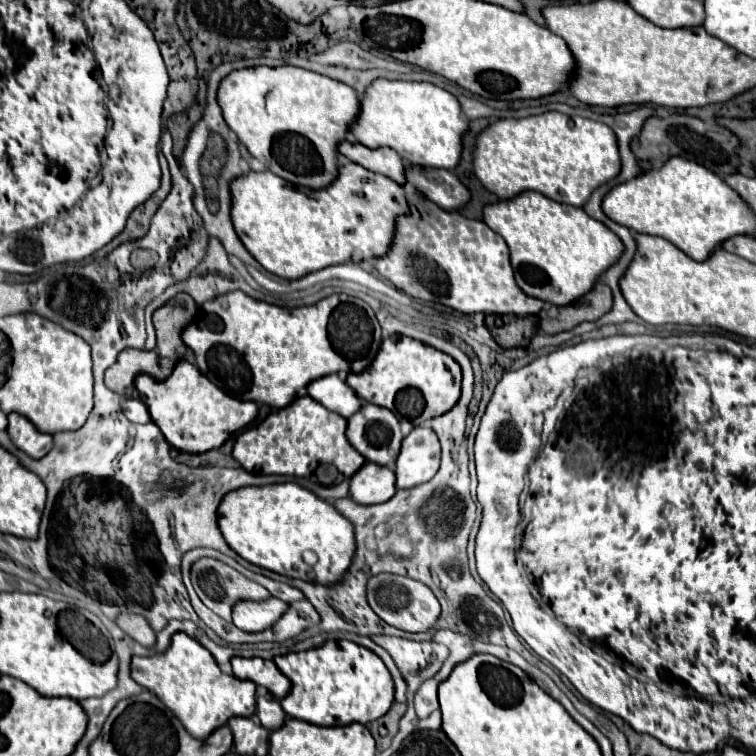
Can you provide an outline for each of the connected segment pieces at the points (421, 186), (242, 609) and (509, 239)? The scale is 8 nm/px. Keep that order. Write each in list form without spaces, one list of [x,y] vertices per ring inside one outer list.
[[[406,164],[404,176],[416,192],[440,208],[458,210],[470,200],[468,188],[450,170]]]
[[[268,598],[262,602],[240,600],[232,608],[232,618],[234,624],[244,632],[262,632],[270,628],[286,610],[288,604],[280,598]]]
[[[528,190],[528,192],[522,192],[514,198],[510,198],[510,200],[486,204],[484,206],[484,222],[506,240],[506,244],[510,248],[510,262],[514,268],[514,278],[516,278],[518,288],[532,298],[552,302],[558,306],[570,304],[572,300],[580,298],[580,294],[584,296],[588,290],[592,290],[594,280],[608,266],[612,266],[624,250],[618,236],[612,230],[608,230],[602,222],[590,218],[582,208],[572,208],[572,206],[554,202],[540,192]]]

